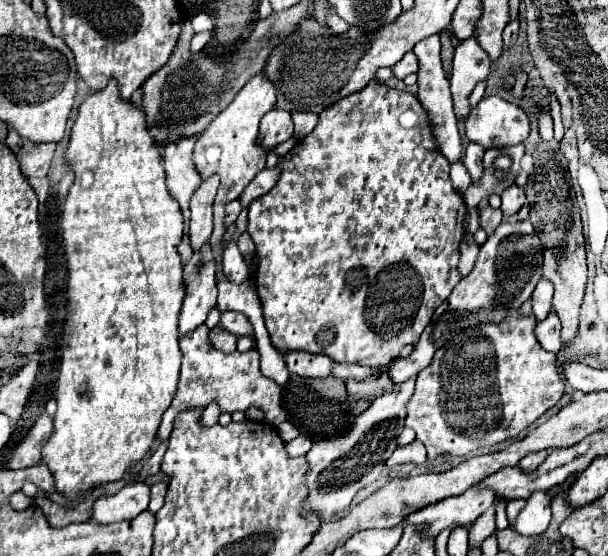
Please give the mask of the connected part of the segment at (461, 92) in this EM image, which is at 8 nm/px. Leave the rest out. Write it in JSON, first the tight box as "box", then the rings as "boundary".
{"box":[451,38,491,118],"boundary":[[[475,38],[461,40],[461,46],[455,48],[453,70],[451,70],[451,92],[457,118],[469,116],[467,96],[483,80],[487,80],[491,70],[491,58],[479,46]]]}

